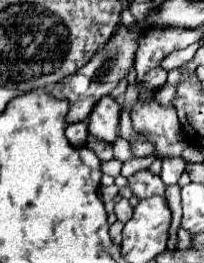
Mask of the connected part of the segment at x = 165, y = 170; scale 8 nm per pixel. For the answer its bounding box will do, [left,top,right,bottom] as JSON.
[162,158,186,184]

